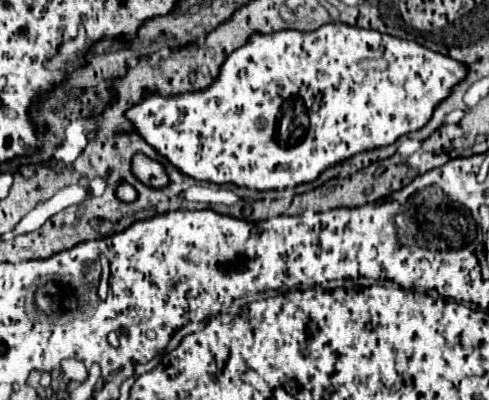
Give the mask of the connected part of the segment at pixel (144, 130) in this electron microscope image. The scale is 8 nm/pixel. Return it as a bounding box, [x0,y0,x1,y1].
[127,23,465,189]

